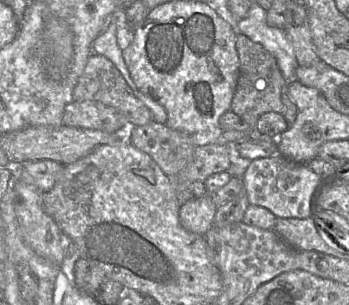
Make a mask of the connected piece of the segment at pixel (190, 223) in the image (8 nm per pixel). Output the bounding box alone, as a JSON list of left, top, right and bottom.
[180,194,217,236]

